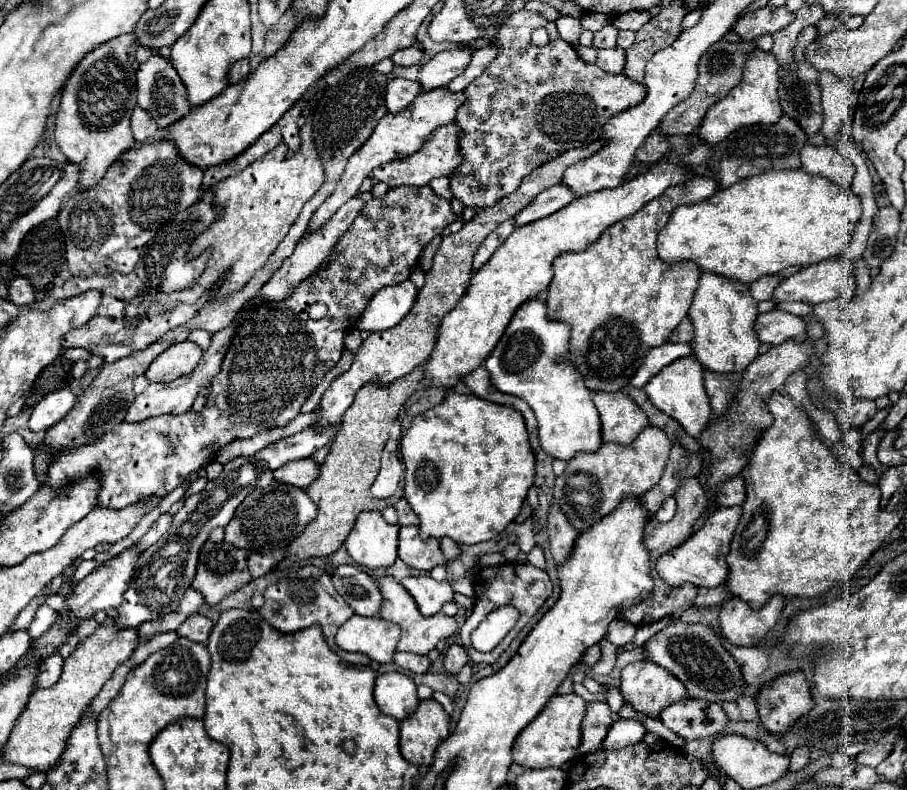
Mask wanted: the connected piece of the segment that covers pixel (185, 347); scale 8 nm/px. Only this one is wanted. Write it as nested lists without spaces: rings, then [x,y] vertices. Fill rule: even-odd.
[[[176,342],[154,358],[146,370],[146,378],[150,382],[172,382],[174,378],[182,378],[198,366],[202,354],[202,348],[194,342]]]

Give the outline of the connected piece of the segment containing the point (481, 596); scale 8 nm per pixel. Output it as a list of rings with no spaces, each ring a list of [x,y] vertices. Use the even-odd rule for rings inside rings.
[[[514,562],[514,564],[504,564],[504,566],[494,566],[494,568],[482,568],[482,570],[478,570],[476,576],[474,576],[474,590],[476,590],[476,604],[474,604],[472,616],[464,622],[464,626],[460,630],[460,638],[462,638],[462,646],[468,650],[468,656],[470,656],[472,662],[492,664],[510,646],[512,638],[532,620],[532,616],[544,604],[544,600],[552,594],[552,582],[550,582],[548,576],[546,578],[544,570],[540,570],[540,568],[532,566],[532,564],[518,564],[518,562]],[[498,606],[514,606],[520,612],[520,618],[518,618],[516,626],[506,634],[506,638],[492,652],[488,652],[488,654],[478,652],[478,650],[474,650],[474,646],[470,642],[470,634]]]

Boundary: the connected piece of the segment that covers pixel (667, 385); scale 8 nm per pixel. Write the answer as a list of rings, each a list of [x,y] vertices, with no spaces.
[[[694,356],[678,358],[672,364],[668,364],[666,368],[662,368],[644,386],[644,390],[656,408],[660,408],[670,418],[678,420],[680,426],[686,430],[686,434],[690,434],[697,441],[700,440],[700,432],[702,432],[702,428],[708,426],[712,412],[710,412],[710,402],[708,402],[708,396],[704,390],[704,366]]]

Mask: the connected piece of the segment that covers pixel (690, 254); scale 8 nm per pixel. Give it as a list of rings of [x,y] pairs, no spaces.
[[[772,170],[754,178],[744,178],[730,188],[720,188],[706,202],[678,206],[670,214],[670,222],[658,234],[658,254],[666,262],[694,260],[700,270],[712,270],[732,280],[754,282],[764,274],[780,272],[788,266],[808,266],[840,256],[856,232],[862,216],[862,202],[850,190],[826,182],[818,174],[798,170]]]

